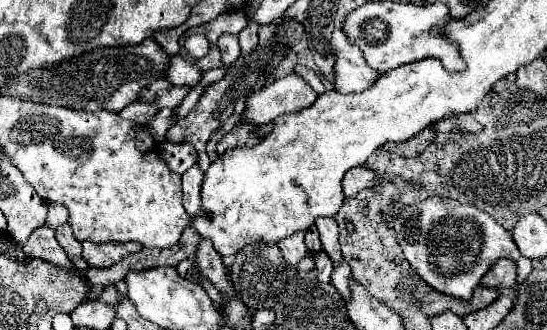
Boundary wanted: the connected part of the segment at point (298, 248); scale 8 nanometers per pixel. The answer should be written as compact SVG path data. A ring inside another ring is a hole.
M298 232L298 234L292 234L290 238L284 238L282 242L278 242L278 246L282 250L284 260L292 266L296 266L308 254L308 248L304 244L304 232Z

